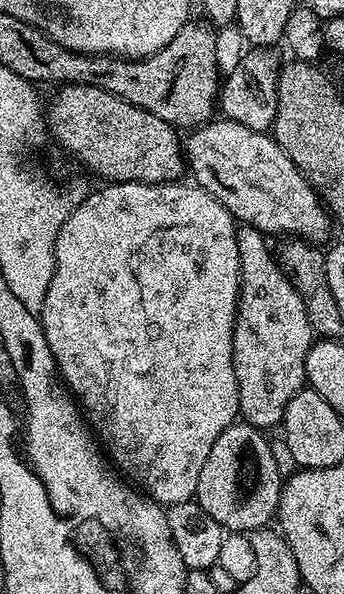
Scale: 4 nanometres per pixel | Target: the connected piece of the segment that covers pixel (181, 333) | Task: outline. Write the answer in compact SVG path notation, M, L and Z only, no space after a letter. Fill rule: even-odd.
M115 181L103 184L103 189L95 193L94 190L87 192L86 198L74 208L72 215L68 215L64 227L58 229L54 248L54 274L52 283L48 283L48 295L44 295L40 314L42 330L58 365L58 372L67 390L76 398L81 412L88 415L89 424L100 438L109 460L143 494L149 495L163 507L195 500L200 471L208 459L208 451L212 451L212 443L216 443L223 431L240 417L232 351L234 315L238 311L238 288L242 282L239 226L233 213L229 213L216 198L208 195L208 191L198 188L194 183L182 184L153 185L143 181Z

